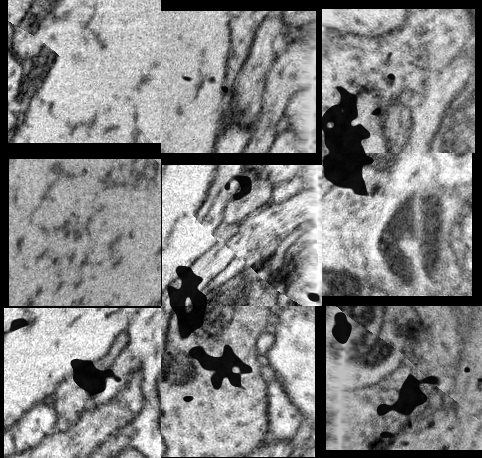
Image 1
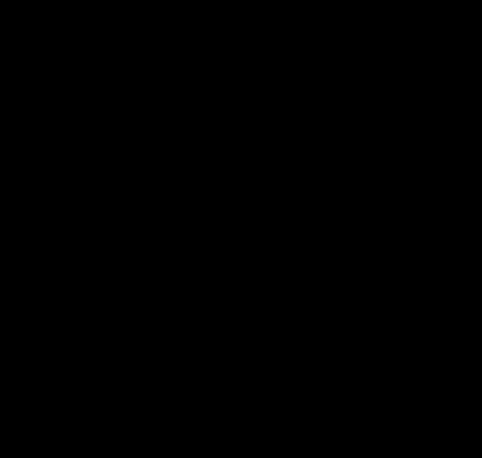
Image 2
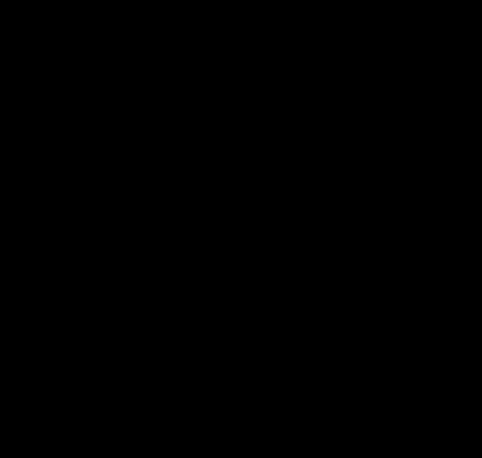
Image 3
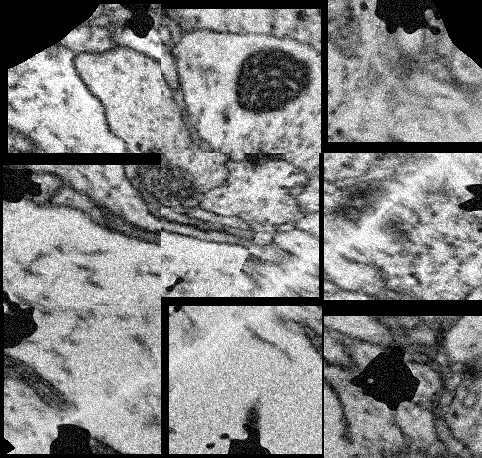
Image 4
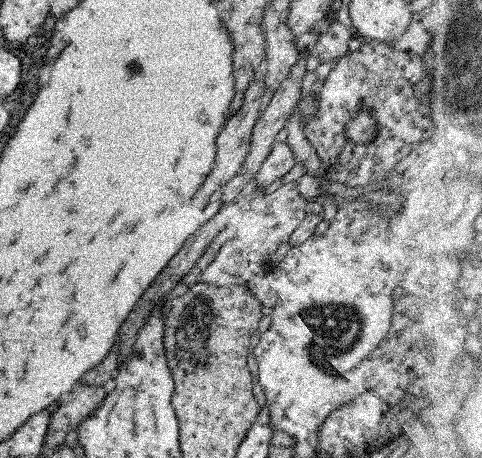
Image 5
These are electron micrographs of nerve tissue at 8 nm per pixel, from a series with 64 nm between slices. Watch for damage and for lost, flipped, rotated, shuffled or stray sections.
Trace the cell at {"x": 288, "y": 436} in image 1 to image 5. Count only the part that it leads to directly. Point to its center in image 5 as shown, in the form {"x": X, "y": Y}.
{"x": 252, "y": 452}

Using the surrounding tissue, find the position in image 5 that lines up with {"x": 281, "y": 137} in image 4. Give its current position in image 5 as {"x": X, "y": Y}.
{"x": 312, "y": 273}

